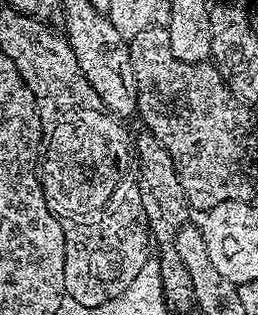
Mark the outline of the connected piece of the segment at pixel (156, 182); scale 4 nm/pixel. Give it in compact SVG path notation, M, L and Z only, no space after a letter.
M141 132L137 136L136 142L134 138L134 165L136 167L136 183L138 184L138 192L141 196L142 208L145 210L145 220L147 229L150 231L151 237L156 238L160 242L175 245L178 232L184 226L189 225L188 206L190 207L189 199L184 196L184 185L180 183L180 173L176 171L176 165L172 157L168 155L168 150L165 149L153 134Z

